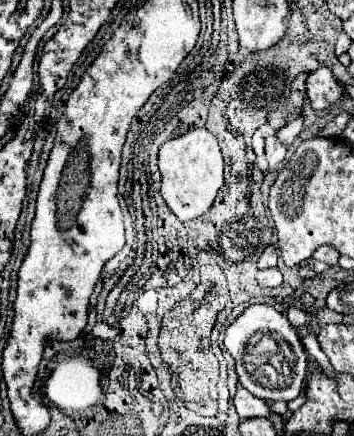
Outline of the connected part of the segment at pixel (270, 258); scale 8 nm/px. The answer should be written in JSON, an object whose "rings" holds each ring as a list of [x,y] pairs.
{"rings":[[[268,245],[268,247],[264,249],[264,253],[260,255],[260,259],[258,259],[258,269],[276,267],[276,261],[278,261],[278,253],[276,253],[276,247],[274,247],[274,245]]]}

